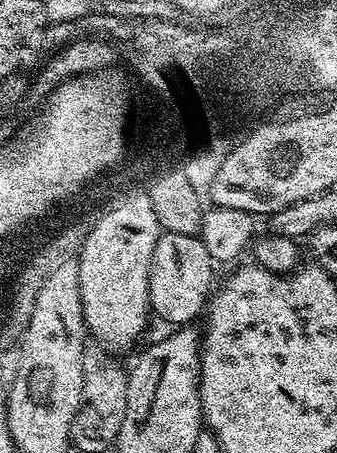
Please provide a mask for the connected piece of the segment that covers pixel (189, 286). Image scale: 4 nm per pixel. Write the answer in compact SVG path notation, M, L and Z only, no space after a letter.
M161 233L152 253L152 267L148 277L148 305L151 313L164 322L173 322L179 328L195 323L196 317L205 313L213 293L212 269L214 263L210 252L195 234Z

